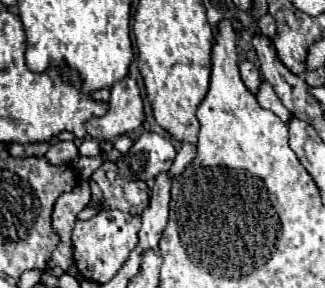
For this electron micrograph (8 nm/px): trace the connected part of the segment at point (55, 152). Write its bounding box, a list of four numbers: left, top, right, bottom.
[46,141,78,165]

